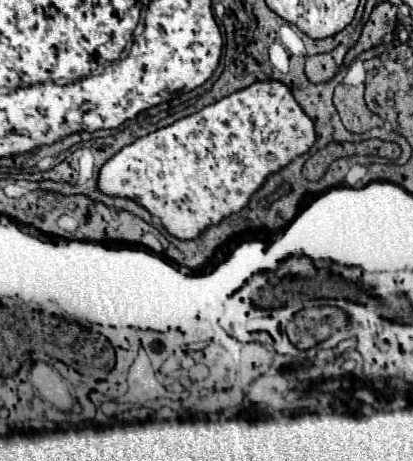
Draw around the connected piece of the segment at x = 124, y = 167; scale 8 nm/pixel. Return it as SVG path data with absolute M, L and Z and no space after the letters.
M269 79L269 81L255 81L255 83L251 83L249 87L245 87L245 89L241 89L241 91L235 91L235 93L223 97L221 101L203 107L199 113L193 113L193 115L189 115L189 117L185 117L185 119L179 119L179 121L175 121L173 125L163 127L163 129L155 131L155 133L149 133L149 135L137 139L135 143L123 147L117 155L113 155L113 157L101 167L99 179L97 179L97 187L99 187L101 193L105 193L105 195L109 195L109 197L125 197L125 199L131 199L131 201L139 203L139 205L145 207L153 217L159 217L159 219L161 219L161 225L167 229L169 235L173 235L173 237L177 237L177 239L197 239L207 227L219 225L225 217L229 217L229 215L239 213L241 209L245 209L247 203L249 203L249 199L251 199L251 195L253 195L257 189L261 189L261 185L267 181L269 175L281 171L281 169L283 169L285 165L289 165L295 157L307 153L307 151L313 147L313 143L315 143L315 127L313 127L313 121L311 121L311 119L307 117L307 113L299 107L299 103L297 103L295 97L291 95L289 87L287 87L285 83L281 83L281 81L275 81L275 79Z

